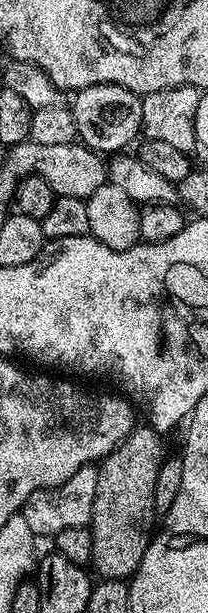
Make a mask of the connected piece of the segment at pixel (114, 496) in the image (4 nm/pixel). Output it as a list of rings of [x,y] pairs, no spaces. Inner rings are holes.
[[[148,424],[138,425],[115,447],[97,466],[97,483],[95,484],[95,504],[93,505],[93,561],[92,569],[101,573],[102,579],[128,579],[139,568],[143,560],[143,552],[147,552],[149,539],[155,530],[153,518],[153,497],[155,496],[155,476],[159,476],[159,468],[167,451],[161,443],[162,435]]]

